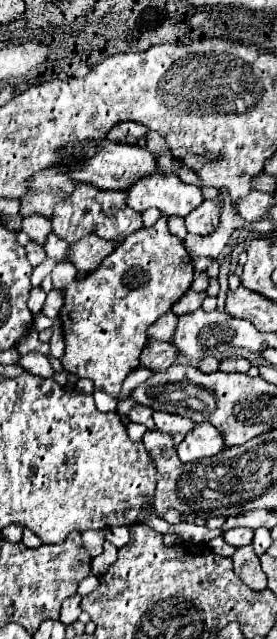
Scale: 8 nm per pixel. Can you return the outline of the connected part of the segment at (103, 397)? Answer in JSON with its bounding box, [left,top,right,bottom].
[93,390,117,408]

